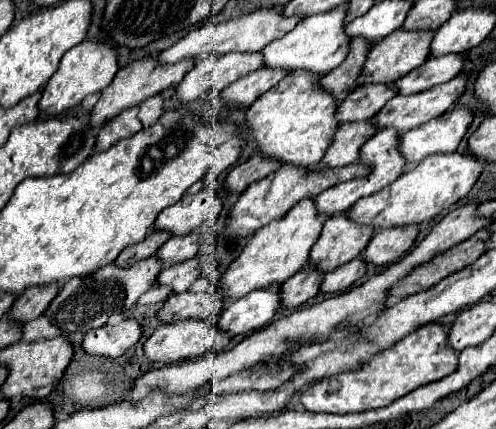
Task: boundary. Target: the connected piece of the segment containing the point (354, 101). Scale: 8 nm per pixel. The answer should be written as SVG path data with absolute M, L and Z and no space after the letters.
M395 82L389 84L363 84L355 92L351 92L337 110L337 120L355 122L373 118L399 90Z

